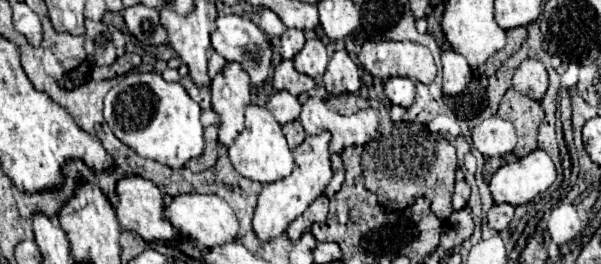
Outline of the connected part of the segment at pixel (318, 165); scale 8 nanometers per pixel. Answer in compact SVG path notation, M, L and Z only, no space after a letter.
M322 132L322 134L316 134L316 136L306 136L306 140L294 148L294 170L290 176L278 180L278 182L272 182L272 184L266 184L260 192L260 200L258 200L258 206L256 206L256 212L254 212L254 220L252 220L252 226L254 226L254 232L256 236L260 236L260 240L270 240L270 238L276 238L278 234L286 232L288 224L292 220L296 220L298 216L304 214L304 210L318 198L324 194L330 178L332 178L332 164L330 164L330 132Z

